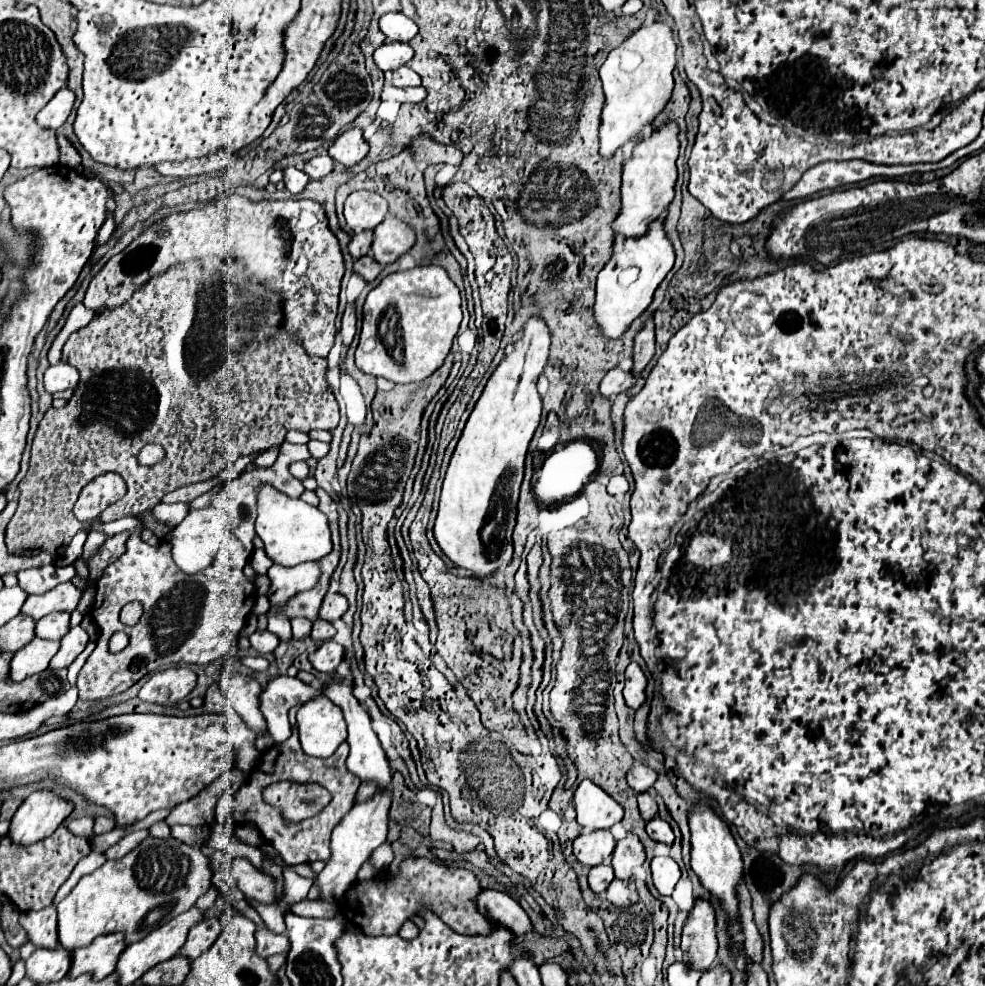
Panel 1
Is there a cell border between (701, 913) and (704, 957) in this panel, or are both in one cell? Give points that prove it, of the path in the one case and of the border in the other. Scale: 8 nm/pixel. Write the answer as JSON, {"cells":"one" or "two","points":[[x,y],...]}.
{"cells":"one","points":[[700,935]]}

